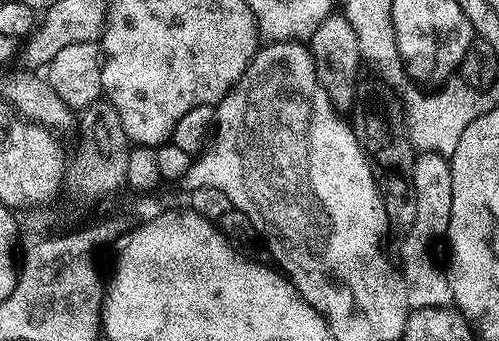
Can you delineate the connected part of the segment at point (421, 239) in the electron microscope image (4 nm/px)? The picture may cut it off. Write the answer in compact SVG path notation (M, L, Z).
M421 152L413 161L413 193L415 194L415 226L404 233L399 271L410 309L447 308L453 304L449 278L444 267L433 261L433 243L444 237L451 222L450 161L437 152Z

